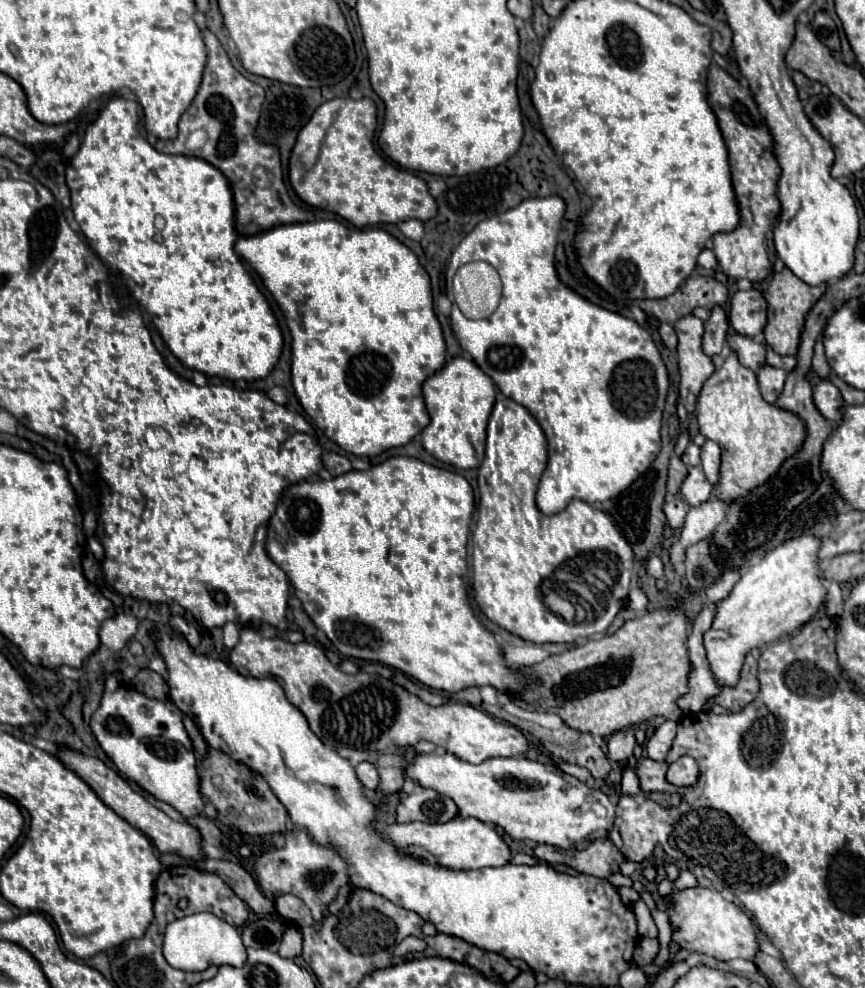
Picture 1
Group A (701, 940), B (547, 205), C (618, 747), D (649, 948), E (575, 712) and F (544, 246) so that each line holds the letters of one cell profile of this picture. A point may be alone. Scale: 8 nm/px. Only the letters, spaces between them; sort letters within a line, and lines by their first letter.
A
B F
C
D
E

